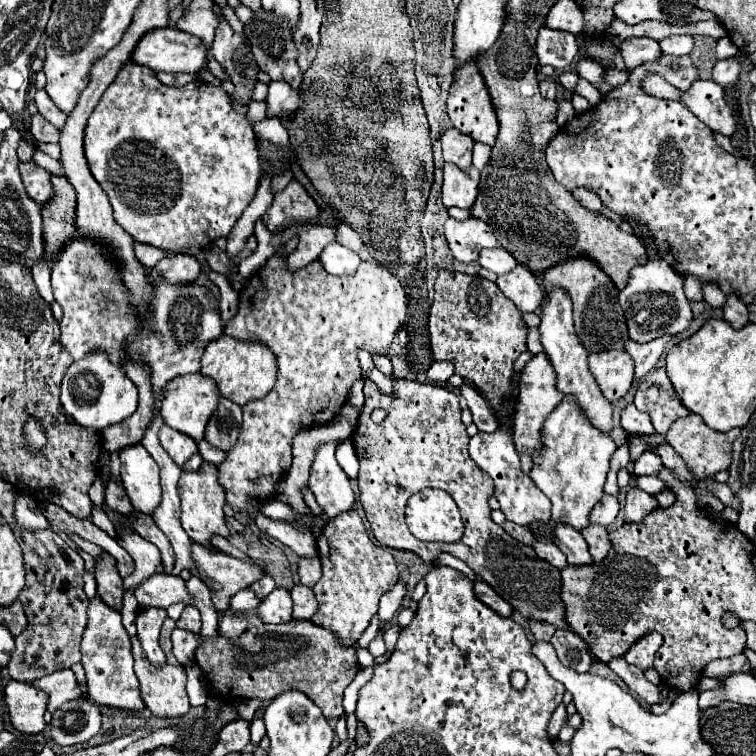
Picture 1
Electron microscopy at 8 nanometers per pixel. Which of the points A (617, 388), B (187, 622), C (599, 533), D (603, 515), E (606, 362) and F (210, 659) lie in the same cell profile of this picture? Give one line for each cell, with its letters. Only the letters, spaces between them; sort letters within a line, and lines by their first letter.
A E
B
C
D
F

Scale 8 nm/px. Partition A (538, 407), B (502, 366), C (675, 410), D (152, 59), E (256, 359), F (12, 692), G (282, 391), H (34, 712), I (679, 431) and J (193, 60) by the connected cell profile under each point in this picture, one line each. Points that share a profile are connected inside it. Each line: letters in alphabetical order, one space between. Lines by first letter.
A
B
C
D J
E
F H
G
I

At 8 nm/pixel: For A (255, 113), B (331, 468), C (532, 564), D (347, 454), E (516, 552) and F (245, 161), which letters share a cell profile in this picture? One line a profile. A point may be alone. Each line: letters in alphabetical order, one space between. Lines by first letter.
A
B
C E
D
F

